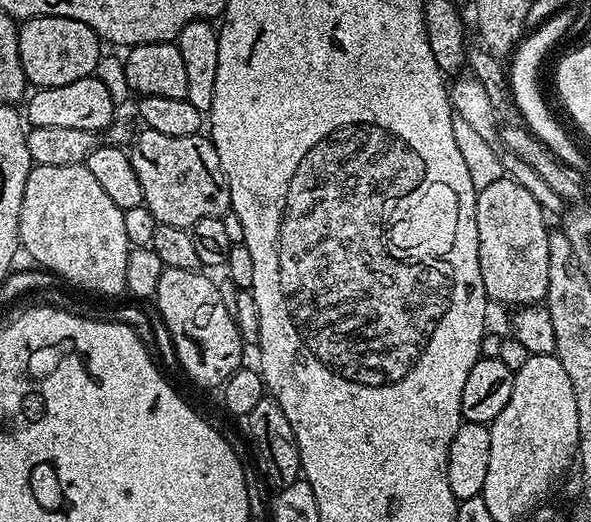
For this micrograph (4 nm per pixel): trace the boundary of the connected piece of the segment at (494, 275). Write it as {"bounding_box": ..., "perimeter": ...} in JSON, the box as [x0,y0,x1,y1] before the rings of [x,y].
{"bounding_box":[476,177,550,308],"perimeter":[[[512,177],[494,180],[490,188],[482,188],[476,195],[476,223],[478,224],[478,260],[482,272],[484,291],[493,303],[501,302],[511,308],[523,308],[543,303],[550,284],[550,223],[546,211],[530,192]]]}

